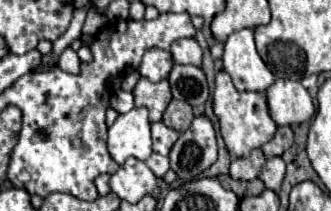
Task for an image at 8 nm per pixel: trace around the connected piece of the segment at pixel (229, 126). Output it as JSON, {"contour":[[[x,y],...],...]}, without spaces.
{"contour":[[[226,71],[216,73],[216,89],[212,95],[212,107],[214,107],[214,115],[218,117],[218,123],[220,123],[220,135],[232,157],[248,157],[252,149],[262,147],[276,133],[276,123],[268,115],[268,105],[266,105],[264,93],[236,91],[236,87],[232,85],[232,79]]]}

